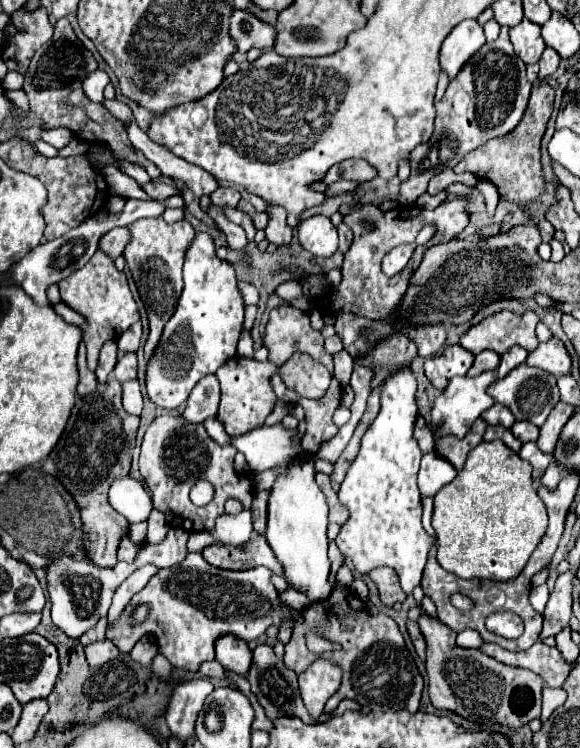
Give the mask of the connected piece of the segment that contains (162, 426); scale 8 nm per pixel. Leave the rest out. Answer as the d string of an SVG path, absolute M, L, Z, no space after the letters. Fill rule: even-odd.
M157 416L151 426L145 432L143 444L141 444L141 456L139 456L139 472L143 476L145 486L151 490L153 508L163 512L169 524L169 518L175 520L173 524L187 530L187 532L201 532L215 526L215 518L223 514L223 504L227 498L235 496L243 502L243 506L249 510L253 500L253 482L245 474L237 474L233 470L233 456L237 450L231 444L217 444L209 438L203 424L189 424L183 420L183 416ZM199 480L207 480L215 488L213 500L197 508L187 498L191 486Z

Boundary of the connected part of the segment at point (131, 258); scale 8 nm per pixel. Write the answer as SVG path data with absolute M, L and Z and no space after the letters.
M141 218L133 224L127 226L131 240L125 246L125 260L131 270L131 276L137 284L139 296L147 308L147 318L149 318L149 336L143 346L145 358L151 358L151 352L155 344L159 344L159 336L163 332L163 324L171 318L171 312L175 312L175 304L181 296L183 290L183 260L185 260L185 250L189 248L191 240L195 238L195 230L191 228L189 222L175 222L167 224L163 218Z

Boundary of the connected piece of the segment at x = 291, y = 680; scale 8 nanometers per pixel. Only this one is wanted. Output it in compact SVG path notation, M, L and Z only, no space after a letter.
M261 644L253 650L253 662L251 662L251 668L247 672L247 680L251 684L251 692L257 696L259 704L263 706L265 714L269 720L275 720L279 716L297 716L301 718L303 722L327 722L329 720L329 714L325 712L321 716L321 720L313 720L309 716L309 712L305 710L303 706L303 700L299 700L299 686L297 686L297 674L293 670L289 670L283 660L279 660L273 652L273 648L269 644Z

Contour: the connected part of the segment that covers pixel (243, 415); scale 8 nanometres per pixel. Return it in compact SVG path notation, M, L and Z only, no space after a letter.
M231 358L223 368L219 368L217 378L221 382L221 406L217 418L225 424L227 434L241 436L253 428L259 428L275 406L275 392L271 388L271 376L277 372L277 366L271 362L257 362L253 358Z

